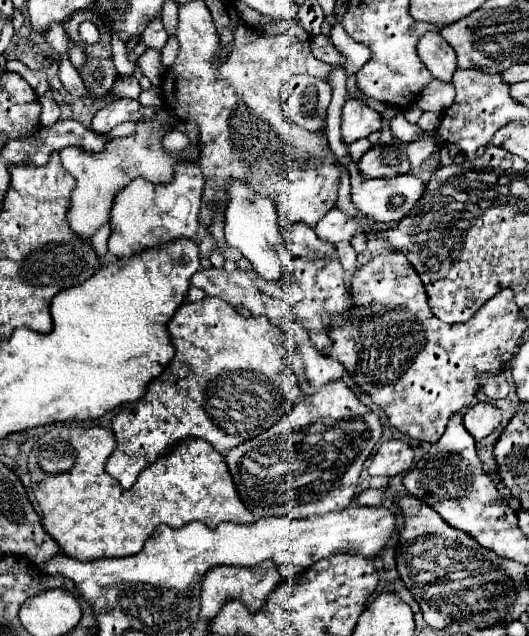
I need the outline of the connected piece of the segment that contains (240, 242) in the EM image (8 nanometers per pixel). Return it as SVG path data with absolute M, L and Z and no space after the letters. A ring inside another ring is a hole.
M242 181L230 183L228 185L228 195L230 195L230 201L228 201L226 225L224 225L228 245L240 249L242 255L252 263L254 271L266 281L278 281L284 275L290 275L294 255L284 245L284 237L282 237L280 225L278 225L276 205L270 199L260 197L258 193L254 193Z

